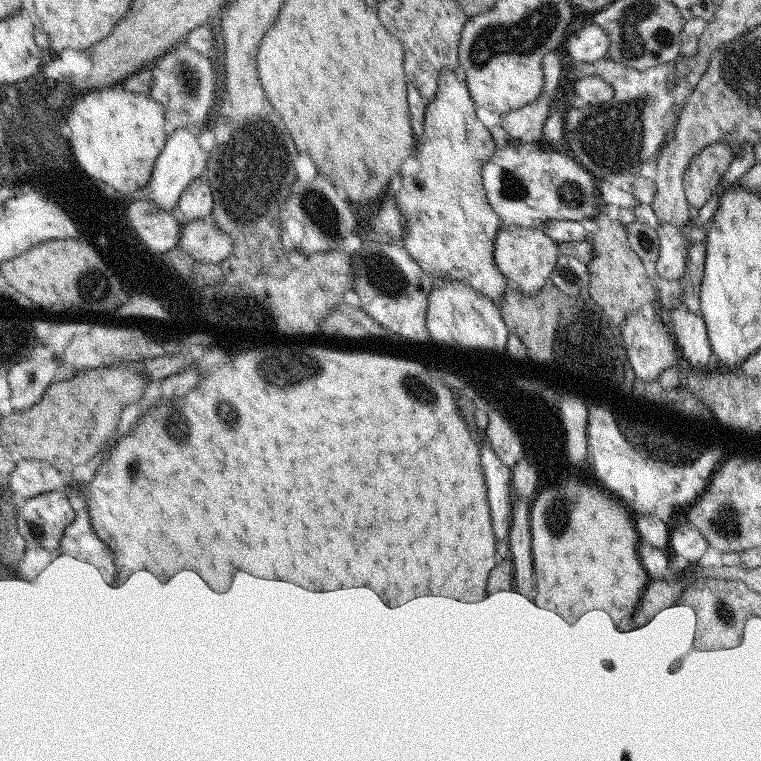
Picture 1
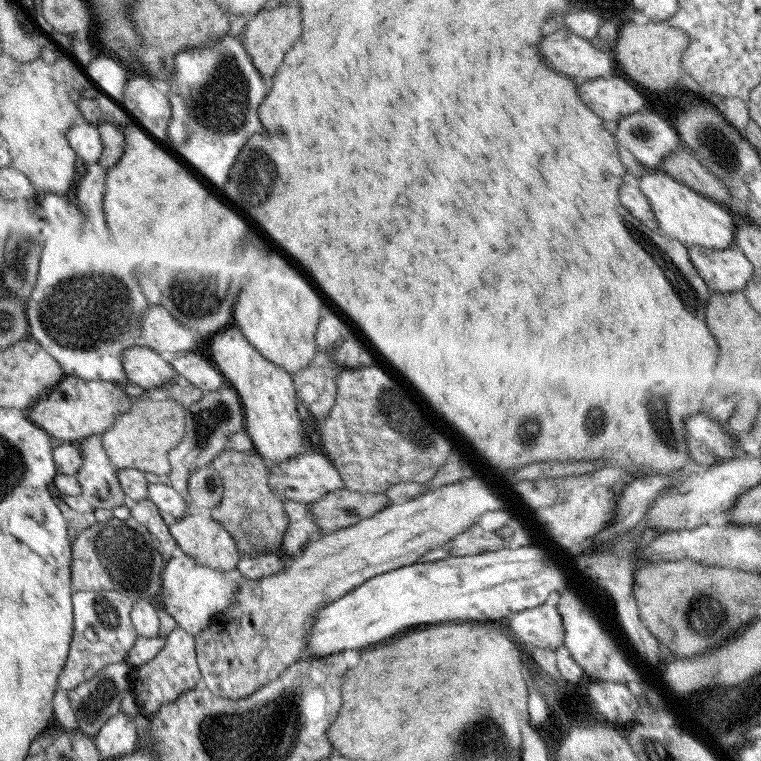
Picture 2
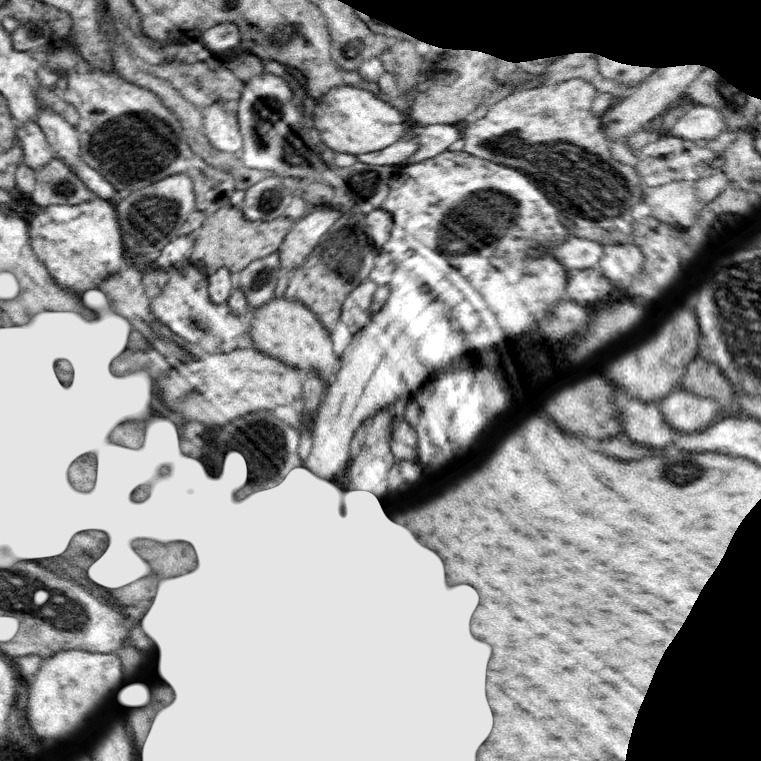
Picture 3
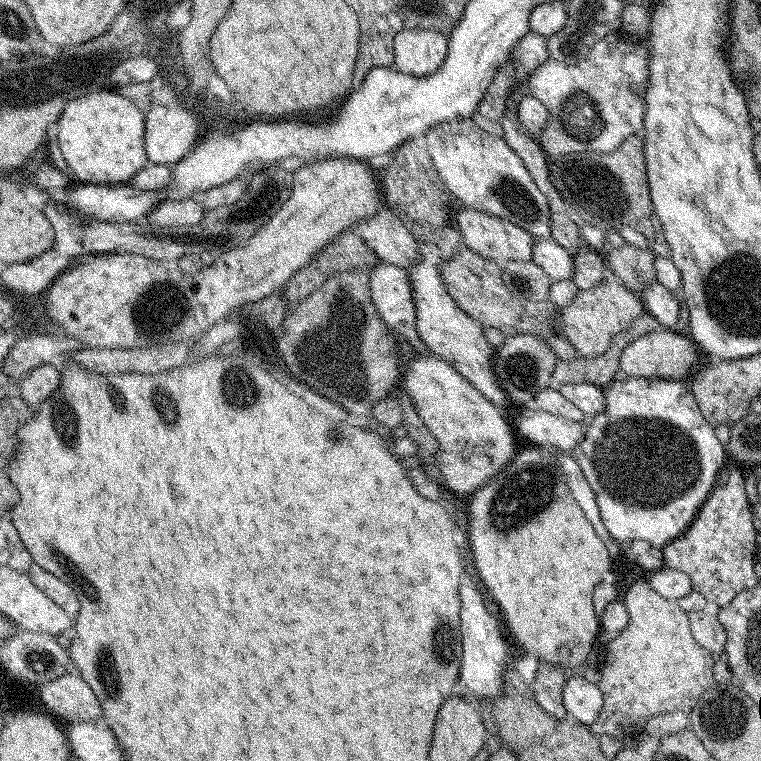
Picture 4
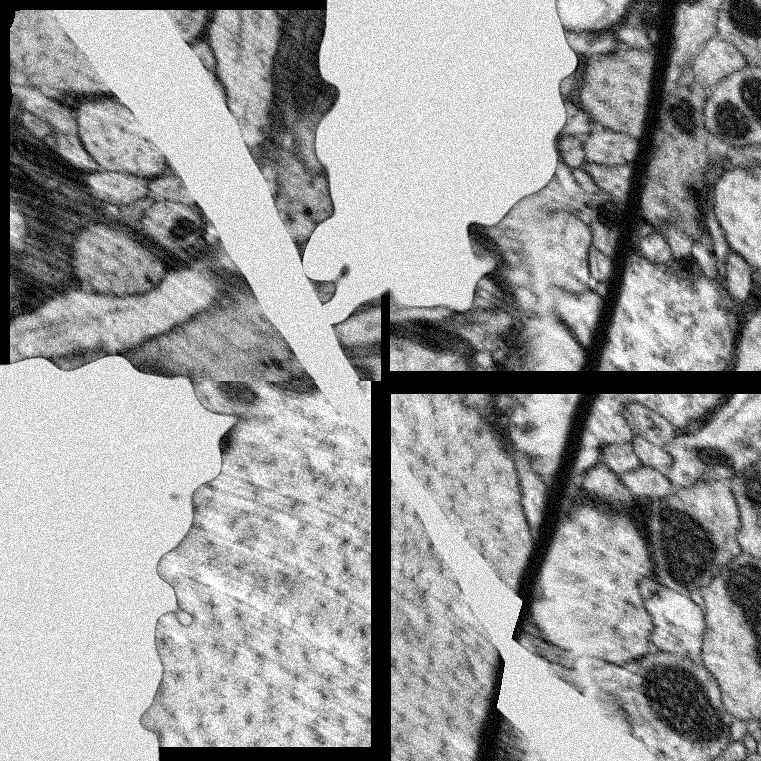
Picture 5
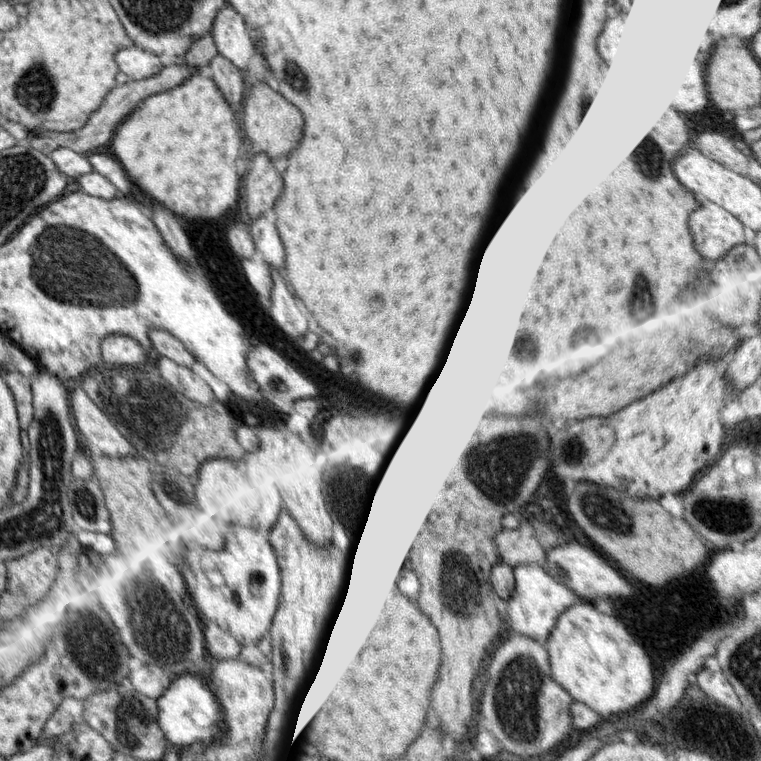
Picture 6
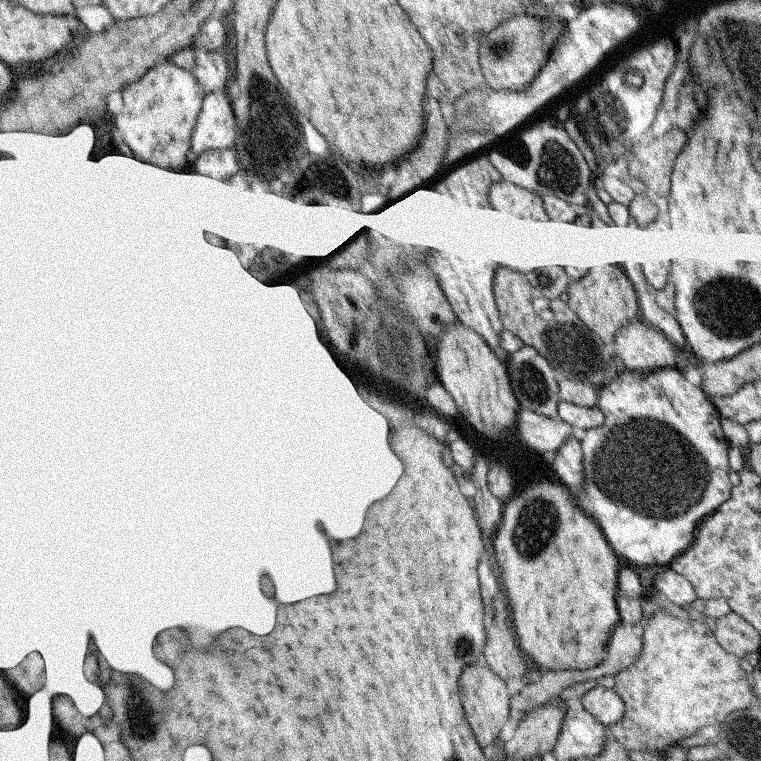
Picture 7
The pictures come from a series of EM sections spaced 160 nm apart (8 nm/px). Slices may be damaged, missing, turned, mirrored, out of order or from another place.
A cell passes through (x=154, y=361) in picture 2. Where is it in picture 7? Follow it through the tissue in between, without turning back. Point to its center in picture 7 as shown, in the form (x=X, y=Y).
(x=580, y=394)

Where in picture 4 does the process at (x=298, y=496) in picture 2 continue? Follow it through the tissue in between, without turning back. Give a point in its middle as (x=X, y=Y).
(x=390, y=287)

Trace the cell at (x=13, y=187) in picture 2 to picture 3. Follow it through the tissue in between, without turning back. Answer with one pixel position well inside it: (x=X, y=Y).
(x=621, y=262)

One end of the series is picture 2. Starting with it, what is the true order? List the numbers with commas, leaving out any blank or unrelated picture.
2, 4, 7, 1, 6, 3, 5

